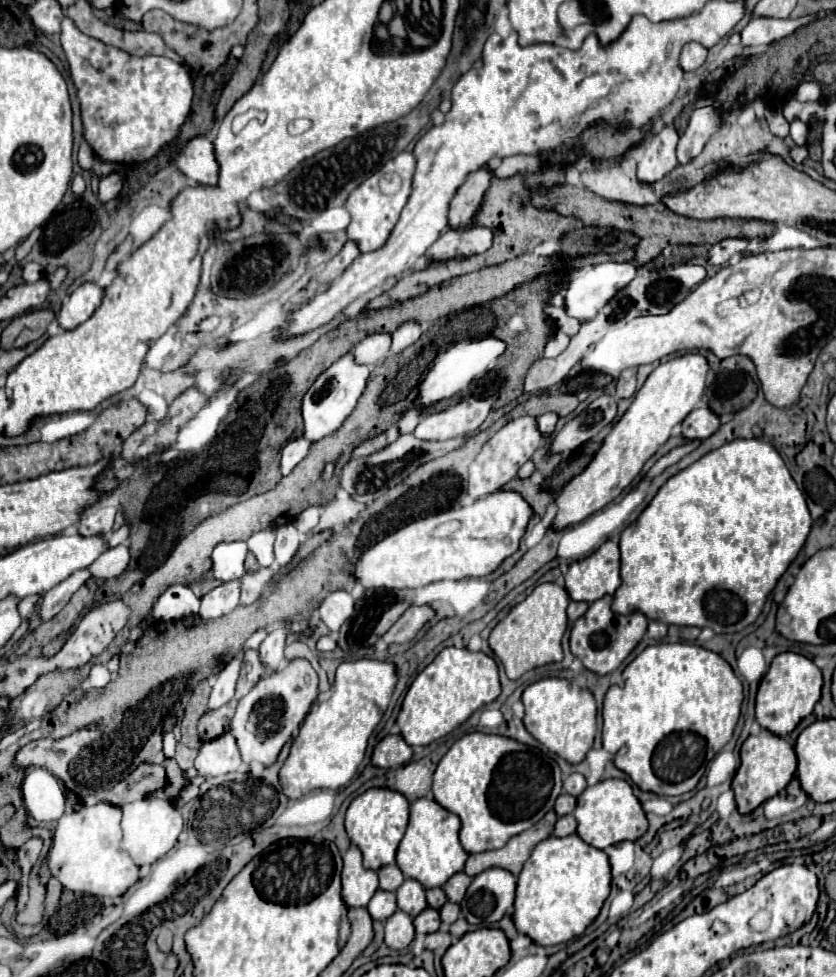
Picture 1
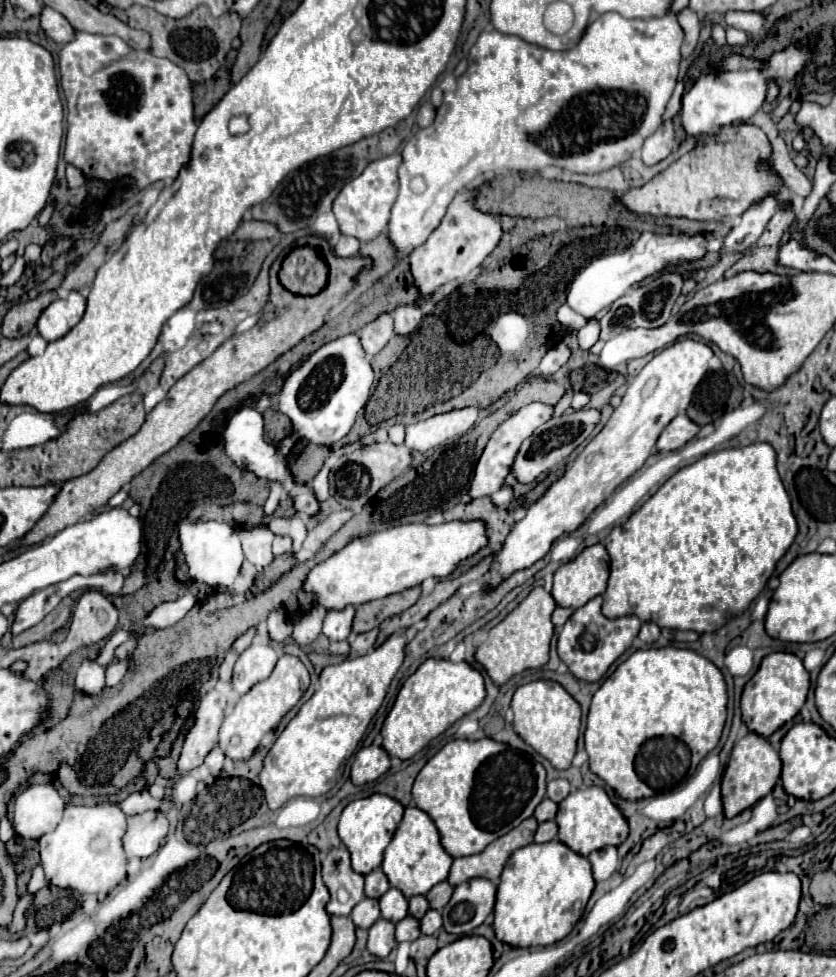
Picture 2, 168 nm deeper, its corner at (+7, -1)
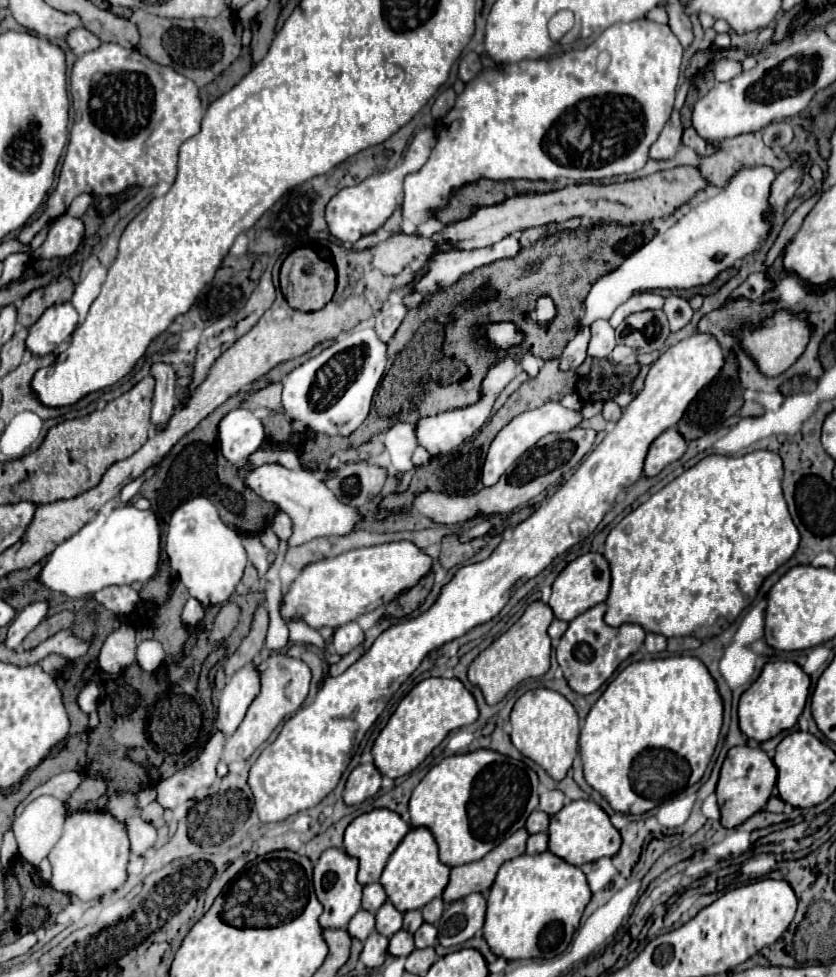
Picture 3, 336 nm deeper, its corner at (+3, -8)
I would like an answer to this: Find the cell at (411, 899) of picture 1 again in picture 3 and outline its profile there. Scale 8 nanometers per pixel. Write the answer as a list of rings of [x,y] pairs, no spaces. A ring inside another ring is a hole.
[[[385,901],[383,907],[375,913],[375,931],[385,937],[391,937],[401,929],[401,925],[403,925],[403,915],[393,907],[393,903]]]

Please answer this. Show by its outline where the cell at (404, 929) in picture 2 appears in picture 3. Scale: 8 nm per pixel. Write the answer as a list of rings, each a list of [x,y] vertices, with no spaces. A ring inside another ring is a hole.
[[[397,931],[391,939],[389,939],[389,955],[393,957],[407,957],[411,951],[415,949],[415,943],[413,943],[413,935],[407,933],[407,931]]]

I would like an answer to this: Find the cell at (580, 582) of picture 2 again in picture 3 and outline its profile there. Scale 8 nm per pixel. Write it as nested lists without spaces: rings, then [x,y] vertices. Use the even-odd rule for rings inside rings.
[[[585,553],[577,559],[573,559],[553,581],[553,593],[549,599],[549,607],[561,621],[573,621],[583,611],[595,607],[597,603],[605,601],[609,595],[611,575],[609,575],[609,563],[601,553]]]

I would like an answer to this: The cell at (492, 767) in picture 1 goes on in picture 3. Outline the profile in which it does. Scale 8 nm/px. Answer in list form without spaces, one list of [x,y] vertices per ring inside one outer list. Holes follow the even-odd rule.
[[[479,749],[473,753],[451,755],[435,765],[415,787],[409,813],[411,827],[427,827],[437,845],[439,859],[447,867],[479,861],[505,837],[525,827],[527,815],[539,805],[539,779],[523,761]]]

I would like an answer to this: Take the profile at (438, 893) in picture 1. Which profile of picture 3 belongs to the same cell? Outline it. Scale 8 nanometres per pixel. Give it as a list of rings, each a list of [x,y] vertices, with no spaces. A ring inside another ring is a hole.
[[[407,911],[407,913],[403,915],[403,929],[405,929],[405,931],[415,933],[421,925],[423,925],[421,911]]]

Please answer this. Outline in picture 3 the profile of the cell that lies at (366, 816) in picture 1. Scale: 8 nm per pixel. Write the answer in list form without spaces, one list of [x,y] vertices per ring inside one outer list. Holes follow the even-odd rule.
[[[373,809],[371,813],[363,813],[349,823],[349,827],[345,831],[345,851],[351,857],[359,859],[357,881],[361,885],[379,881],[381,871],[383,871],[389,855],[397,849],[397,845],[407,835],[407,831],[409,831],[409,825],[397,813],[393,813],[389,809]]]

